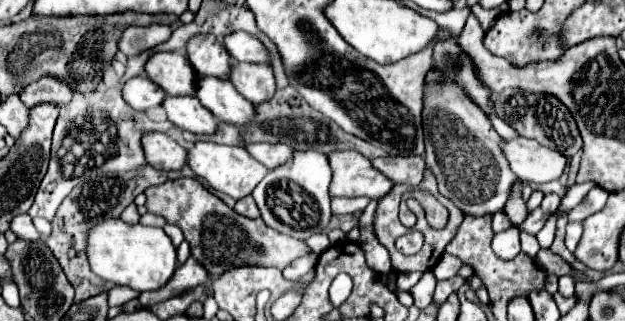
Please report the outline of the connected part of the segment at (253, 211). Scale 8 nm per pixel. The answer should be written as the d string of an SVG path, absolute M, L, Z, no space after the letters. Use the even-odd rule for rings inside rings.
M250 195L240 199L240 201L236 201L234 211L244 215L244 217L250 217L250 219L258 219L260 217L260 211L258 211L258 207L256 207L256 203L254 203L254 199Z

